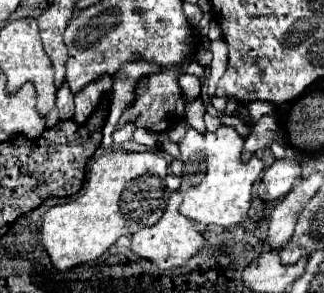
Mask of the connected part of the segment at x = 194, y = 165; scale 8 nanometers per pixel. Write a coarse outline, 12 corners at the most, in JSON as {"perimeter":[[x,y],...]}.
{"perimeter":[[186,125],[172,175],[180,213],[230,227],[252,205],[264,161],[242,161],[232,127]]}

